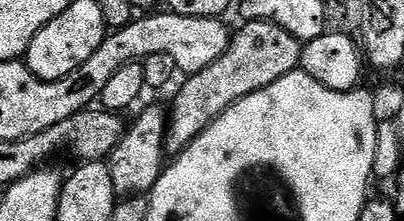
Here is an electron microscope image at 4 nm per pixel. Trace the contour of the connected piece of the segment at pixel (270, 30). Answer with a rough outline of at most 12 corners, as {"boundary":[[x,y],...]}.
{"boundary":[[248,20],[169,107],[166,151],[183,152],[248,94],[299,71],[304,44]]}

